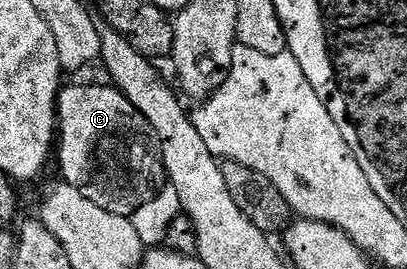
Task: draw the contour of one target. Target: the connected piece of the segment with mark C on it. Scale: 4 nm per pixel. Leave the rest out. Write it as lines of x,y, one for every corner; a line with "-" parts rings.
112,85
106,87
69,87
62,86
61,94
57,96
57,129
55,132
55,163
61,166
60,178
71,184
75,189
79,189
79,193
83,193
83,197
89,198
94,205
99,205
99,209
107,209
107,213
119,213
120,215
132,216
143,205
147,205
147,201
151,201
155,196
160,195
167,187
167,176
165,166
161,160
161,149
157,145
157,138
153,135
153,130
148,121
143,117
143,113
139,113
139,109
135,109
135,105
131,105
131,101
127,101
127,97
122,91
118,91

